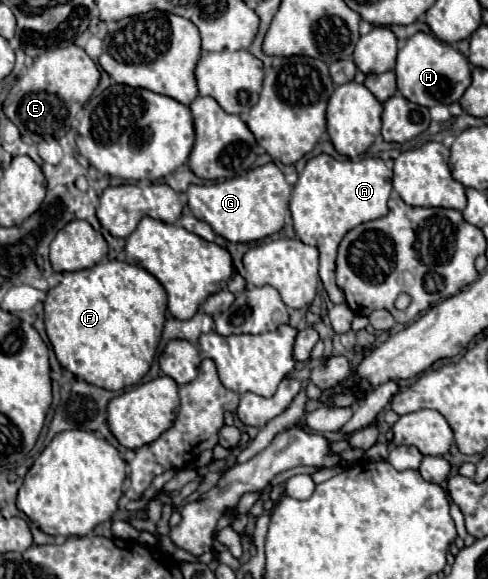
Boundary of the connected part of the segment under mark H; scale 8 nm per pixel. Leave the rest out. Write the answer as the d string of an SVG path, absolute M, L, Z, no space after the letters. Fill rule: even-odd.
M417 33L405 41L405 45L399 49L397 55L395 77L401 95L405 95L405 99L423 107L433 107L439 103L451 105L459 101L471 83L469 61L457 49L435 39L429 33Z

